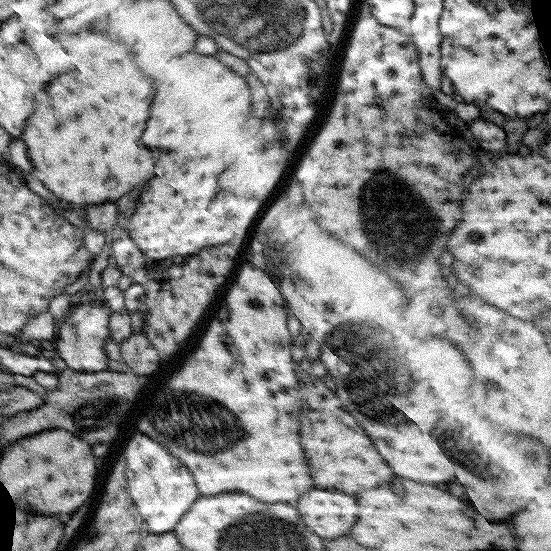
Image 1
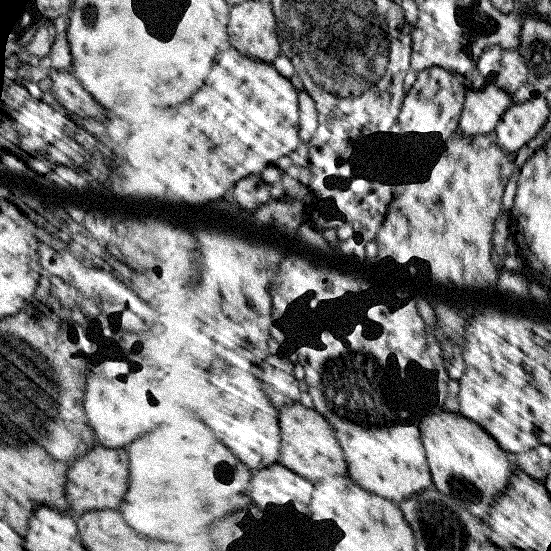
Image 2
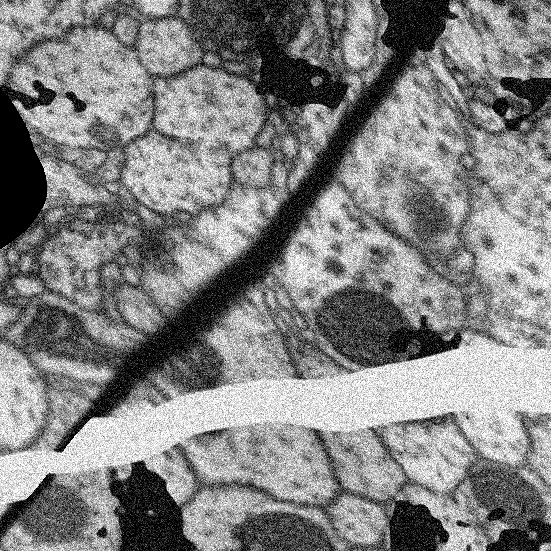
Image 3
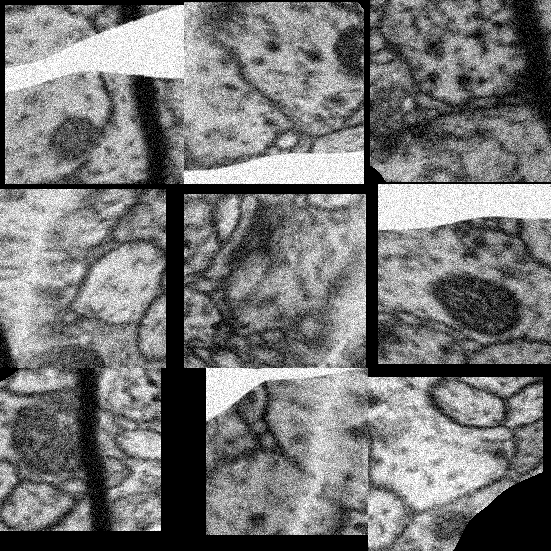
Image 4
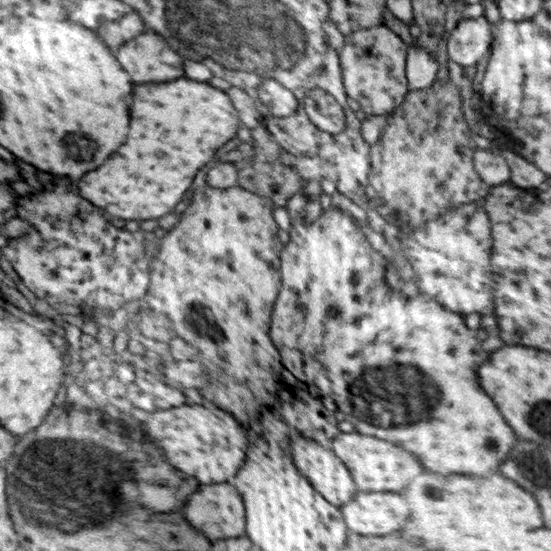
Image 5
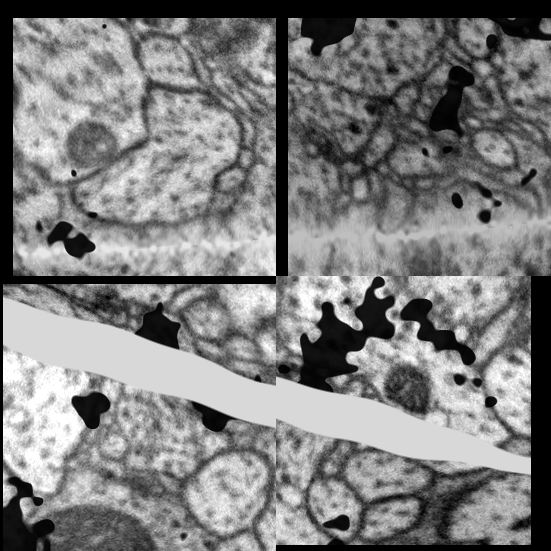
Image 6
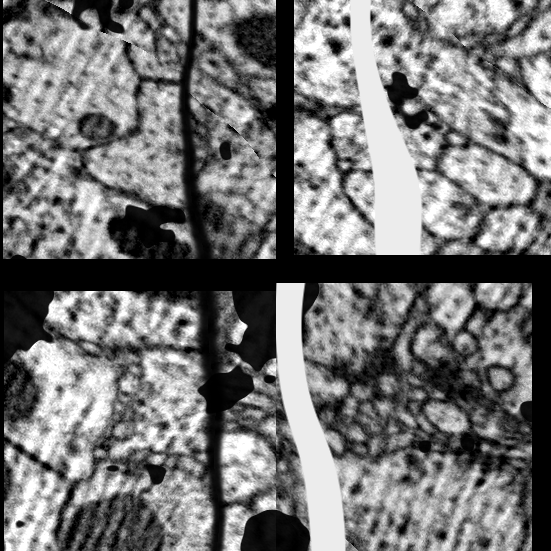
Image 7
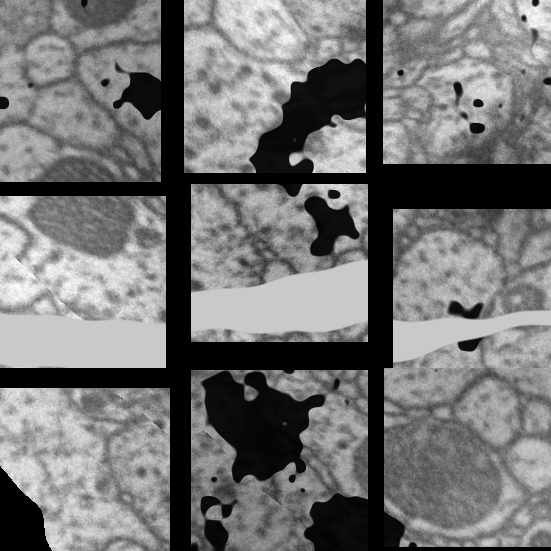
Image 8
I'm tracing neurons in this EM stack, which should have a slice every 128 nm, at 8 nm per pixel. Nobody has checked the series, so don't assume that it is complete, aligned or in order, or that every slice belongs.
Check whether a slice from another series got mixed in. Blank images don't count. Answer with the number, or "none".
none

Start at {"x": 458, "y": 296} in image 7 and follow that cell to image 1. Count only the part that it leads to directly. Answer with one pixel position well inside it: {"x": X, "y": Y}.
{"x": 393, "y": 9}

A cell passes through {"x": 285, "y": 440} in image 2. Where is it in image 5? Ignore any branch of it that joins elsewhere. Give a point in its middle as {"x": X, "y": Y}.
{"x": 380, "y": 469}

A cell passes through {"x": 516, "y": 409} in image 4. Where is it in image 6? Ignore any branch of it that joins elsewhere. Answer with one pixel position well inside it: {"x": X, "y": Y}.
{"x": 383, "y": 520}

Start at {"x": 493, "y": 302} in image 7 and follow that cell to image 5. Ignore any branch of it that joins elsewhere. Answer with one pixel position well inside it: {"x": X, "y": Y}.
{"x": 514, "y": 5}

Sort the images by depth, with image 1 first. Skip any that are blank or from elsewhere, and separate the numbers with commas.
1, 3, 8, 2, 5, 4, 6, 7

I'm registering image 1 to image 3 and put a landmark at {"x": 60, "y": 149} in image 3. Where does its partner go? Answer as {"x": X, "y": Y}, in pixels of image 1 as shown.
{"x": 65, "y": 208}

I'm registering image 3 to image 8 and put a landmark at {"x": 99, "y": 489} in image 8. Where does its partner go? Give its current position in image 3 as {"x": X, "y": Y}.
{"x": 486, "y": 183}

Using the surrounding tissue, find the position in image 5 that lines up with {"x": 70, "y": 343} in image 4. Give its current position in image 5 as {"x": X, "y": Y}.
{"x": 122, "y": 449}

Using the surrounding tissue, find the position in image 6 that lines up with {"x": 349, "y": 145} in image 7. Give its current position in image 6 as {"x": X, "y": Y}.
{"x": 322, "y": 453}

